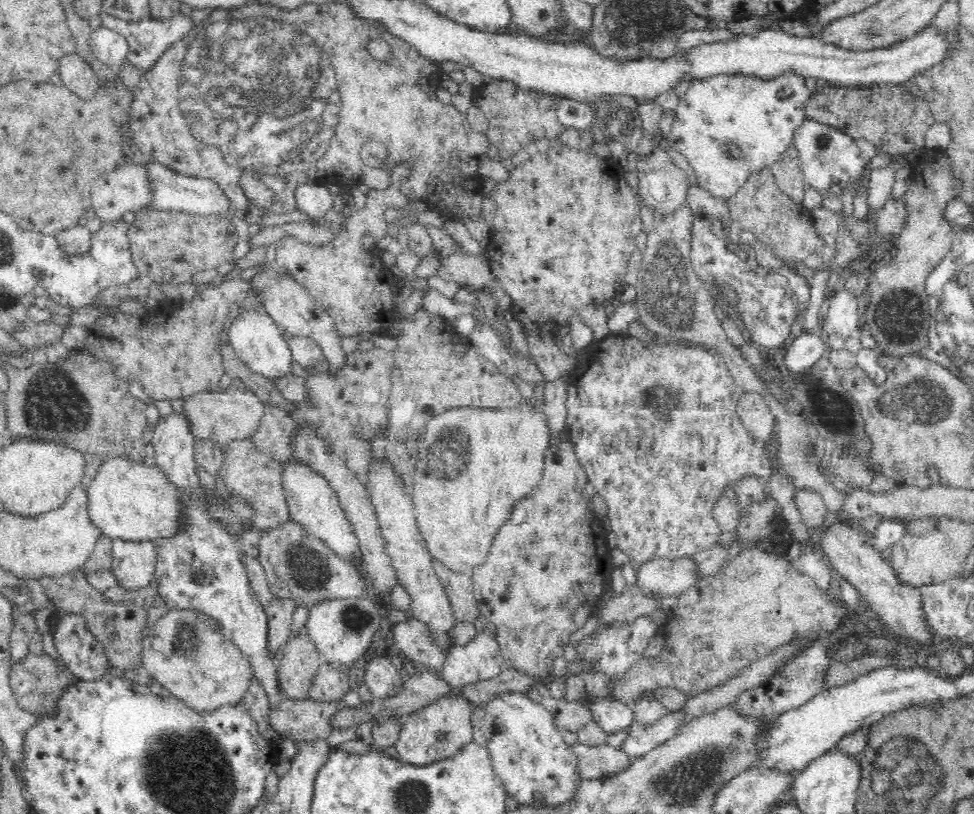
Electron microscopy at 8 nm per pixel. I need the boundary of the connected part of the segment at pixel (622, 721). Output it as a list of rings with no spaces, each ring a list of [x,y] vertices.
[[[612,696],[589,698],[589,706],[591,706],[594,722],[607,734],[629,732],[629,726],[634,724],[635,713],[625,704],[614,700]]]

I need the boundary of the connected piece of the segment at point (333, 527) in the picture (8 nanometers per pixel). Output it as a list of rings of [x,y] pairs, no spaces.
[[[296,456],[279,463],[282,463],[282,486],[292,523],[300,524],[306,533],[321,538],[328,547],[342,555],[346,562],[360,565],[362,558],[357,538],[328,479]]]

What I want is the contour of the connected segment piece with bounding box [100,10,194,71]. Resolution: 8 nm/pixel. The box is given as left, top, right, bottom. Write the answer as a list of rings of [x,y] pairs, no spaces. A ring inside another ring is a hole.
[[[103,10],[100,12],[102,19],[102,25],[104,27],[116,30],[120,34],[126,37],[128,40],[128,46],[130,47],[129,55],[126,61],[129,64],[133,64],[140,70],[148,70],[155,64],[156,59],[160,58],[160,54],[164,52],[173,42],[178,42],[185,34],[194,26],[192,18],[186,16],[186,14],[177,13],[170,18],[146,18],[139,21],[128,21],[116,16],[110,16]]]

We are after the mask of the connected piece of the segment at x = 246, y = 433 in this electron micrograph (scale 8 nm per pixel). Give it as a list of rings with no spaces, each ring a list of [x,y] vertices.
[[[248,384],[245,388],[235,388],[231,385],[224,390],[196,393],[185,398],[183,414],[190,421],[194,438],[210,439],[225,447],[230,441],[254,436],[266,414],[266,406],[260,397],[250,391]]]

